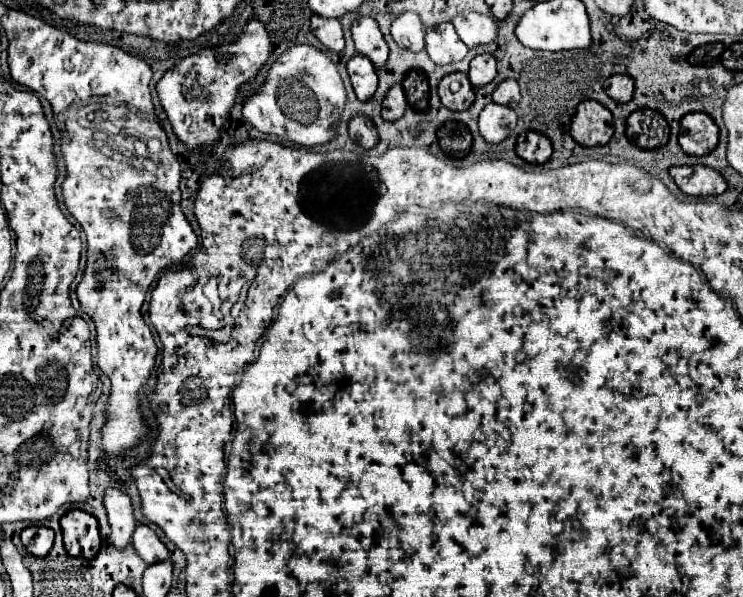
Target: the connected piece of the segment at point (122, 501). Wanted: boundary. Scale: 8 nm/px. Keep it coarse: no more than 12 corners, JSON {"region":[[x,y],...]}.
{"region":[[116,488],[104,494],[112,544],[126,548],[138,524],[130,496]]}

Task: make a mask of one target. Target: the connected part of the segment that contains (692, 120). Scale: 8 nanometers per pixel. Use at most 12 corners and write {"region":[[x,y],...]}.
{"region":[[702,112],[680,120],[680,146],[706,156],[718,144],[716,122]]}

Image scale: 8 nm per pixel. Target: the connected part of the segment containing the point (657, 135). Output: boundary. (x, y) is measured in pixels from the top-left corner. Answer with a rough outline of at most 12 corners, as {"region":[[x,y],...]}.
{"region":[[644,108],[628,118],[626,136],[642,150],[666,146],[670,126]]}

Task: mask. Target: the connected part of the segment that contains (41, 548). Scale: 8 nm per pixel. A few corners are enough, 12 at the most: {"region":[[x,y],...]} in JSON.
{"region":[[46,526],[22,530],[28,554],[48,556],[54,530]]}

